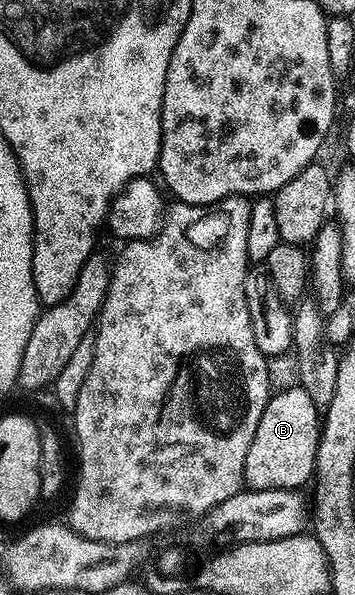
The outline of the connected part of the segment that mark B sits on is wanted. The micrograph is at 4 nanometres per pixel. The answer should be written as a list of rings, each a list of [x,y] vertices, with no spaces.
[[[292,384],[288,390],[272,393],[265,404],[265,412],[261,412],[261,420],[257,424],[257,432],[253,432],[253,444],[249,444],[249,452],[245,452],[245,468],[243,469],[243,481],[250,489],[263,490],[263,489],[287,489],[299,490],[303,488],[307,482],[312,481],[315,473],[315,457],[317,456],[317,448],[319,447],[319,431],[321,429],[321,410],[320,407],[313,404],[313,400],[309,400],[309,392],[305,392],[303,387],[298,384]]]

